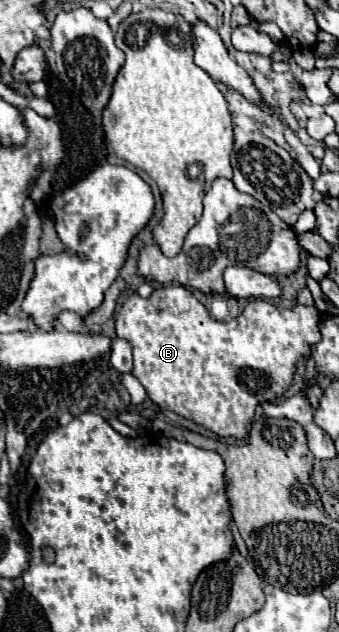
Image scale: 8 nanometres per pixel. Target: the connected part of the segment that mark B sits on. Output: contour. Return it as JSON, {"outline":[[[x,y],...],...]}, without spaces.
{"outline":[[[167,286],[167,288],[157,288],[153,290],[153,294],[149,298],[141,298],[139,294],[131,294],[125,302],[123,302],[123,308],[119,310],[117,314],[117,320],[115,320],[115,334],[117,338],[123,338],[131,344],[133,348],[133,376],[141,382],[141,386],[145,388],[147,396],[159,406],[159,408],[165,408],[165,410],[171,410],[211,432],[215,432],[219,438],[229,438],[229,436],[235,436],[235,438],[243,438],[247,434],[247,424],[251,422],[253,414],[255,414],[255,408],[261,404],[261,402],[275,402],[277,398],[283,396],[283,392],[291,386],[291,380],[293,380],[293,374],[295,374],[295,364],[301,356],[309,356],[311,352],[311,346],[317,344],[321,340],[321,334],[319,334],[319,310],[315,306],[295,306],[293,310],[283,310],[279,306],[273,306],[261,298],[257,300],[251,300],[251,304],[245,306],[245,316],[241,314],[239,318],[233,318],[229,324],[227,322],[219,322],[215,318],[209,316],[209,310],[201,304],[201,302],[191,302],[191,292],[183,286]]]}

